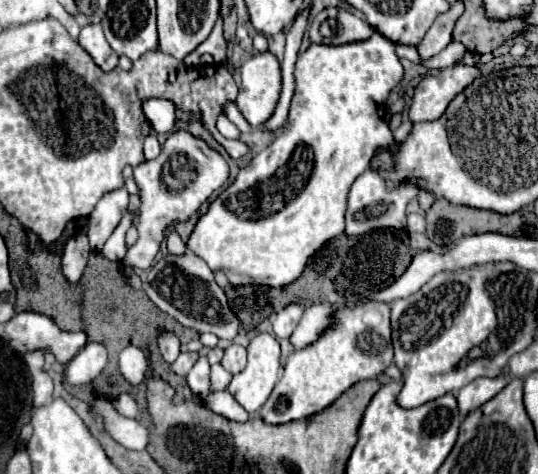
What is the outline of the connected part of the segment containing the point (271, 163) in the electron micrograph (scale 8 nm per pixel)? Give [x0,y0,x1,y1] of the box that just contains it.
[188,32,404,286]

